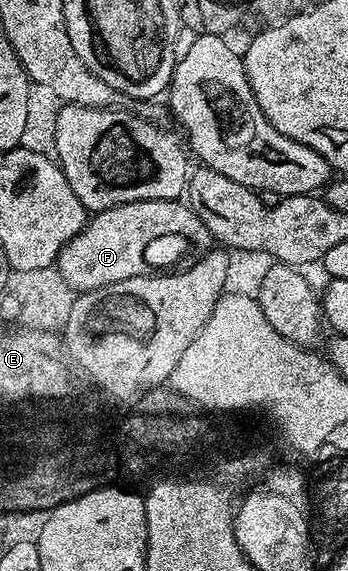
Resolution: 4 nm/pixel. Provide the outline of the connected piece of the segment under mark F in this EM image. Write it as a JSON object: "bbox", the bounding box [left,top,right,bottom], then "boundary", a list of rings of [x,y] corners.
{"bbox":[55,200,213,292],"boundary":[[[143,200],[96,211],[59,252],[55,269],[74,292],[98,290],[119,280],[143,278],[150,272],[176,267],[192,246],[197,252],[205,252],[213,245],[203,220],[184,201]]]}

